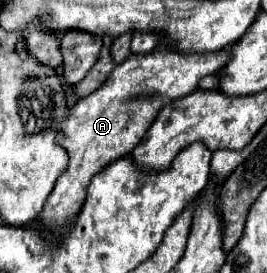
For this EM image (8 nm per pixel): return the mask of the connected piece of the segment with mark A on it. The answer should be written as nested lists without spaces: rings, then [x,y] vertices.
[[[156,46],[150,54],[132,54],[128,60],[118,64],[104,86],[74,104],[70,116],[62,122],[58,142],[68,150],[70,164],[58,178],[56,188],[38,218],[40,224],[58,232],[70,224],[70,218],[84,202],[86,186],[92,176],[126,156],[142,140],[164,104],[194,92],[204,76],[218,72],[230,58],[230,48],[222,48],[222,52],[206,52],[204,56],[176,56],[176,52],[164,52],[164,48]]]

